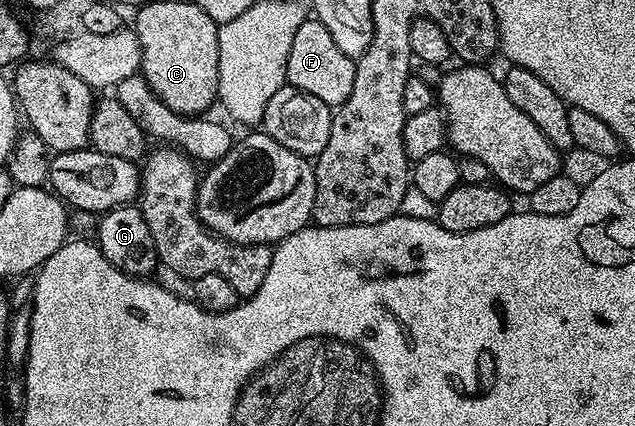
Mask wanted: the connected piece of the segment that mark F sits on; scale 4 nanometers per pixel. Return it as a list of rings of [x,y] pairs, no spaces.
[[[308,19],[301,23],[301,27],[297,27],[297,35],[293,35],[293,47],[289,47],[286,84],[309,91],[309,95],[321,99],[321,103],[338,107],[345,103],[345,99],[349,99],[353,91],[354,74],[355,61],[345,55],[341,47],[337,47],[325,23]]]

